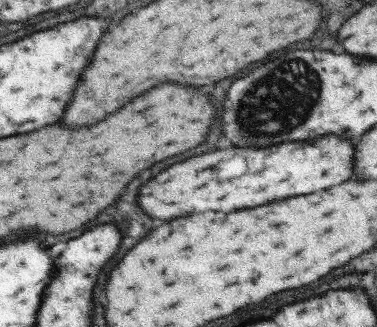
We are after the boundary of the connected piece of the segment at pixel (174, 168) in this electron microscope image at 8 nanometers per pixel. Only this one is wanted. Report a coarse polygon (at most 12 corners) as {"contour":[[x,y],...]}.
{"contour":[[337,135],[225,147],[139,189],[145,215],[315,193],[353,175]]}

